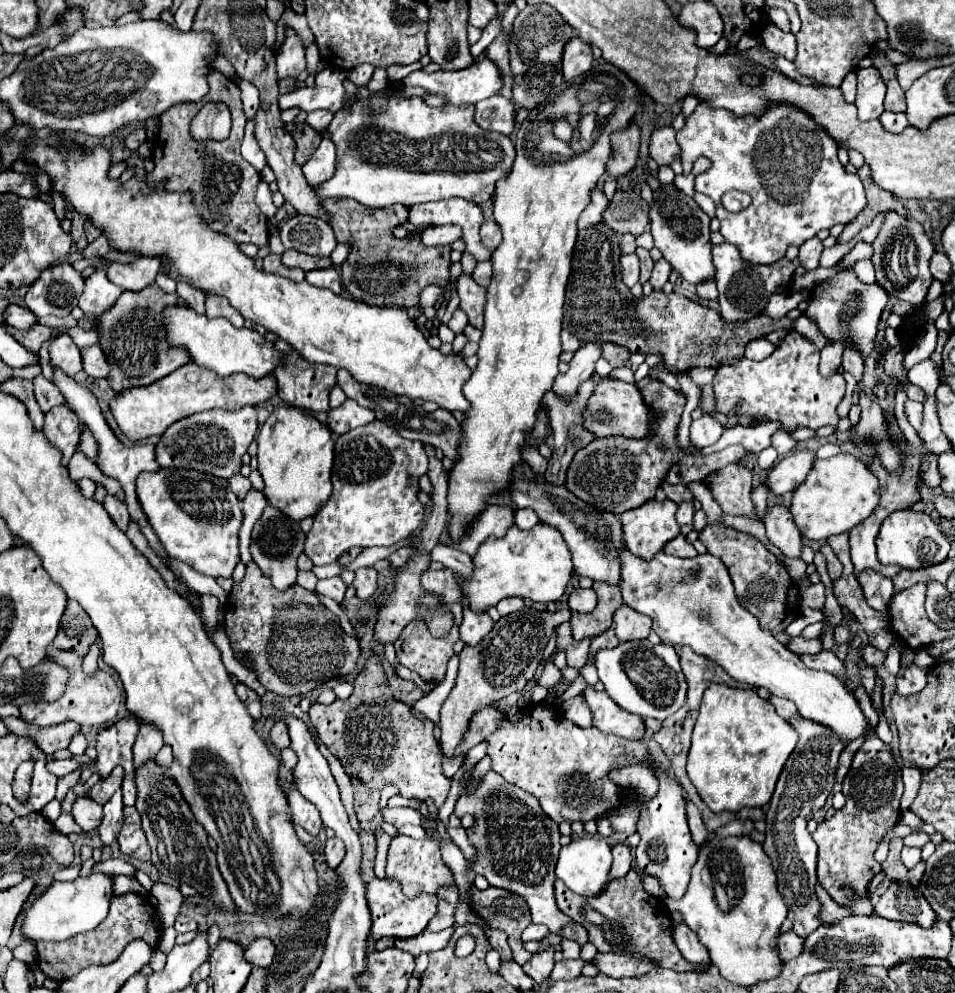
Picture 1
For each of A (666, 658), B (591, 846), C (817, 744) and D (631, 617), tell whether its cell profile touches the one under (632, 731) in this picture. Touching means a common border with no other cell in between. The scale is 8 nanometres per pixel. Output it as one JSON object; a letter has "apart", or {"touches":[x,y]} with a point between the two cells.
{"A":{"touches":[620,707]},"B":"apart","C":"apart","D":"apart"}

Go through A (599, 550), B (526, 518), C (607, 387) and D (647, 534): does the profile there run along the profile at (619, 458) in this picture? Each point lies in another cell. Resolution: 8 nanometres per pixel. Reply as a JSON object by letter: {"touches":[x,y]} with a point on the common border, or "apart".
{"A":{"touches":[587,502]},"B":"apart","C":{"touches":[636,437]},"D":{"touches":[636,507]}}

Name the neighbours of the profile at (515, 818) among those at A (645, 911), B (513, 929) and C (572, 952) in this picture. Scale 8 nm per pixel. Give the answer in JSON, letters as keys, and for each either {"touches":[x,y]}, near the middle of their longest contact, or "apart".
{"A":{"touches":[566,914]},"B":{"touches":[518,894]},"C":{"touches":[572,940]}}

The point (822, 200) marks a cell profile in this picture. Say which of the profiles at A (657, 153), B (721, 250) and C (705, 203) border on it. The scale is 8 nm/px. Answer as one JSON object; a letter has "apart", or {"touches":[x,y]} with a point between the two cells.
{"A":{"touches":[678,145]},"B":{"touches":[747,260]},"C":{"touches":[710,198]}}

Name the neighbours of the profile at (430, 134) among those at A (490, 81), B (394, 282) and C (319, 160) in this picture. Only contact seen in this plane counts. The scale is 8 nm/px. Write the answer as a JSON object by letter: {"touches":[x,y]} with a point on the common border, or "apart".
{"A":{"touches":[459,104]},"B":{"touches":[365,204]},"C":{"touches":[336,163]}}

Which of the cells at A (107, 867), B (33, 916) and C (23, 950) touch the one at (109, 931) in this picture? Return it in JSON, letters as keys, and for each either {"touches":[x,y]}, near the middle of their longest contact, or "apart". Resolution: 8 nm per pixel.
{"A":"apart","B":{"touches":[81,932]},"C":{"touches":[36,955]}}

